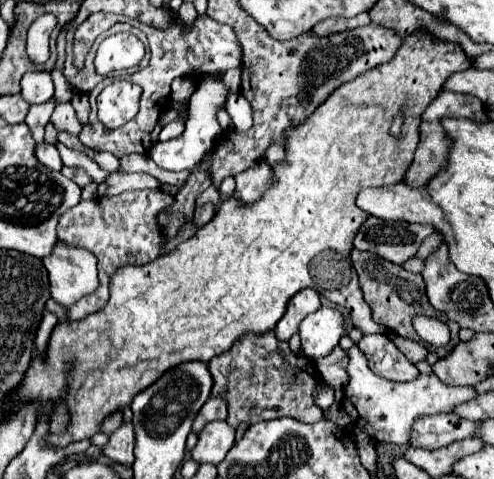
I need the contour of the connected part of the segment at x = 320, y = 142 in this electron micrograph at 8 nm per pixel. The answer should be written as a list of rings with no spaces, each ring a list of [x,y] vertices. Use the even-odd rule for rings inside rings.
[[[422,31],[408,35],[392,61],[344,83],[328,95],[328,99],[304,123],[286,131],[286,159],[270,165],[272,187],[266,189],[262,199],[244,205],[240,197],[230,195],[222,201],[214,219],[174,251],[140,267],[120,267],[110,285],[110,301],[104,309],[80,321],[58,323],[48,341],[46,359],[40,361],[34,357],[24,383],[16,391],[16,401],[20,403],[30,399],[44,403],[48,397],[54,401],[64,397],[68,401],[72,415],[70,429],[64,435],[50,435],[50,443],[66,447],[72,441],[90,439],[98,433],[102,417],[118,407],[130,405],[138,391],[152,385],[164,371],[172,369],[172,365],[194,359],[208,363],[214,355],[224,353],[240,335],[272,329],[282,319],[286,303],[306,287],[312,287],[332,303],[346,307],[354,319],[354,327],[364,335],[388,335],[390,331],[386,327],[374,323],[350,261],[356,231],[370,217],[356,205],[356,195],[366,187],[386,187],[404,181],[418,145],[422,113],[436,99],[444,81],[452,73],[464,69],[470,69],[470,59],[458,43],[434,41]],[[398,111],[404,111],[406,121],[402,137],[394,139],[388,129]],[[66,363],[74,363],[70,373],[66,373]]]

